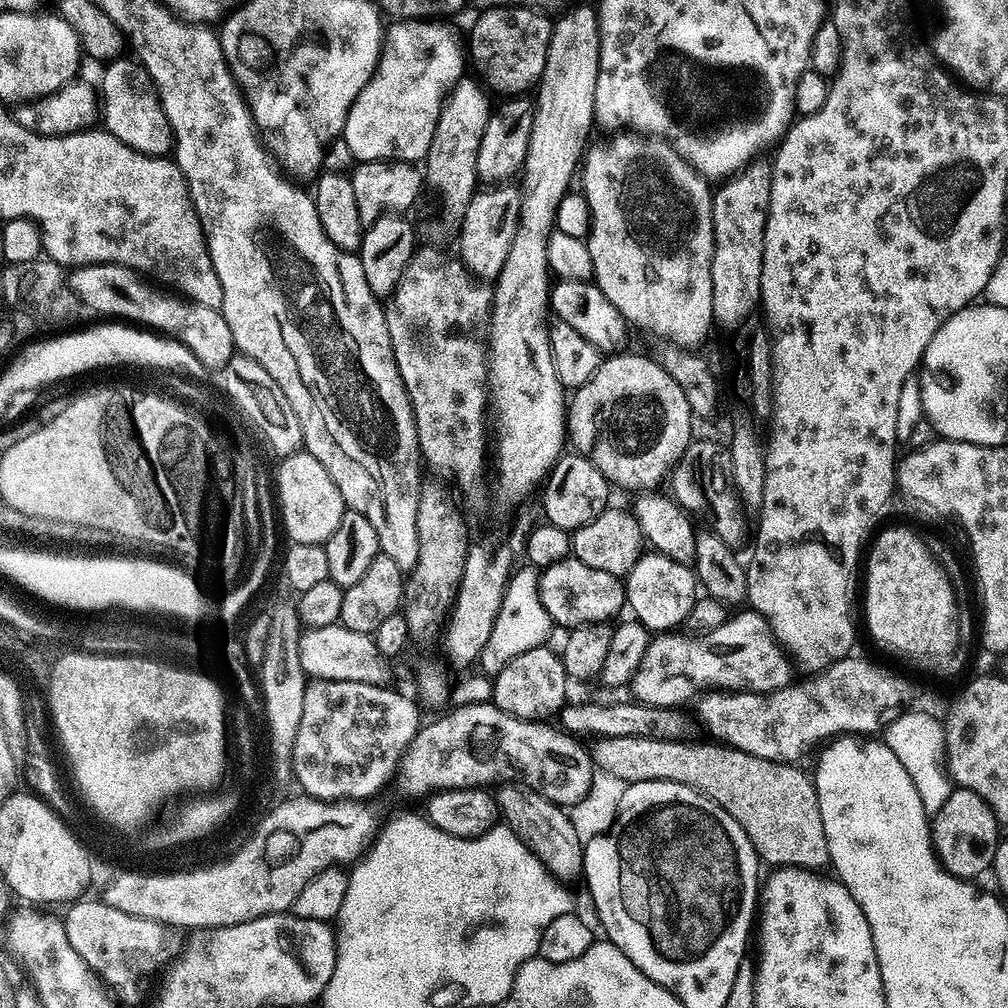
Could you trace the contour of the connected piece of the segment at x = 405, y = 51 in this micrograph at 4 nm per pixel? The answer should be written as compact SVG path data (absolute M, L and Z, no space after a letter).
M425 18L423 20L396 20L393 23L393 28L387 29L386 35L382 41L380 49L380 60L376 64L374 74L370 78L370 82L366 82L364 89L358 94L358 98L350 106L350 114L344 123L344 131L342 137L350 150L353 152L353 158L356 162L363 162L366 160L407 160L409 162L420 162L427 157L430 150L430 142L434 138L434 130L438 126L438 118L440 111L448 98L449 92L455 87L456 83L465 75L464 60L466 64L466 44L460 36L451 28L451 23L441 22L436 18Z

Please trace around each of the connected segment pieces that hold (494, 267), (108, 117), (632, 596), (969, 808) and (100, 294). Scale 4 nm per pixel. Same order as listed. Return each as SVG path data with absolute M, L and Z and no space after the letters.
M488 186L476 191L470 198L470 206L466 206L466 214L458 225L458 259L481 282L495 281L502 266L506 266L506 254L510 254L510 246L514 242L514 234L520 221L521 189L508 187L512 186Z
M117 58L107 65L104 77L98 83L98 92L102 97L102 124L114 138L126 142L134 150L147 156L167 157L174 148L172 127L159 95L154 91L152 79L144 71L144 65L135 59Z
M655 550L641 555L640 561L629 570L626 577L626 604L630 612L632 608L631 615L656 634L679 629L680 623L691 617L697 599L695 571L689 565L672 561Z
M962 787L953 789L945 805L942 806L941 810L933 813L930 820L932 846L938 853L940 863L952 876L957 876L960 879L972 880L976 878L974 876L978 876L984 872L986 874L991 869L994 852L996 852L1000 841L998 830L1000 830L1000 823L988 803L972 790L966 790Z
M85 264L73 272L70 276L71 288L85 309L93 308L94 311L104 315L101 317L123 318L145 329L155 330L165 337L179 340L203 362L208 370L220 367L223 369L233 359L236 343L230 332L230 326L219 308L194 304L187 298L169 294L153 286L143 275L125 268L123 264Z

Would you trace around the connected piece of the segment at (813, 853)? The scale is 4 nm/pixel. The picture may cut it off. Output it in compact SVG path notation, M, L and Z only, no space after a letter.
M601 736L595 741L596 745L591 745L590 755L592 763L597 769L600 768L608 776L613 776L616 780L624 780L625 785L637 784L638 782L650 782L651 780L669 780L670 782L678 782L682 786L690 786L690 790L694 790L698 794L702 794L706 798L710 798L718 806L722 806L722 810L726 810L726 814L730 814L730 818L734 818L734 822L738 822L738 826L742 826L742 830L746 834L746 838L750 838L750 842L754 846L756 855L760 857L765 865L771 866L791 866L793 868L811 868L820 870L829 863L828 843L826 842L826 830L822 826L822 810L818 806L818 794L816 793L816 785L813 777L808 776L802 769L796 768L795 763L785 762L782 760L767 760L766 758L758 758L754 754L746 754L737 748L729 748L723 742L708 742L712 744L690 744L681 740L657 740L653 736L632 736L632 737L606 737Z

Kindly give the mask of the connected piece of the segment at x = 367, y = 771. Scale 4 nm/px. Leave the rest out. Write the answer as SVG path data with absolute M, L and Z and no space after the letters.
M312 680L305 690L305 701L302 705L301 721L297 728L297 736L294 738L292 752L291 775L301 784L303 795L310 796L314 800L363 800L367 801L368 796L375 792L380 792L384 788L384 783L388 779L397 775L400 767L400 760L404 757L404 751L410 746L417 732L422 727L420 712L416 709L417 701L411 700L408 696L403 696L400 692L395 692L392 686L381 686L379 684L363 684L362 682L348 682L346 680Z

